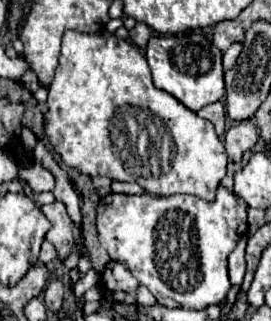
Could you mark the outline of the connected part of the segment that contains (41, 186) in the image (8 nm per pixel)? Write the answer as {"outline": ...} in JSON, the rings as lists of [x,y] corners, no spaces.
{"outline":[[[40,165],[20,169],[20,179],[24,179],[36,195],[42,193],[42,191],[54,191],[54,185],[56,185],[54,175],[50,171],[46,171],[44,167],[40,167]]]}

